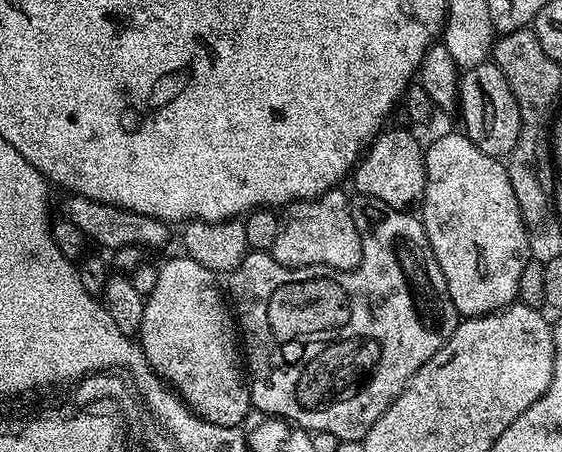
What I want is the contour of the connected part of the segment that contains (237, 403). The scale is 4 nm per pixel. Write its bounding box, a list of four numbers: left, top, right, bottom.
[139,256,251,427]

